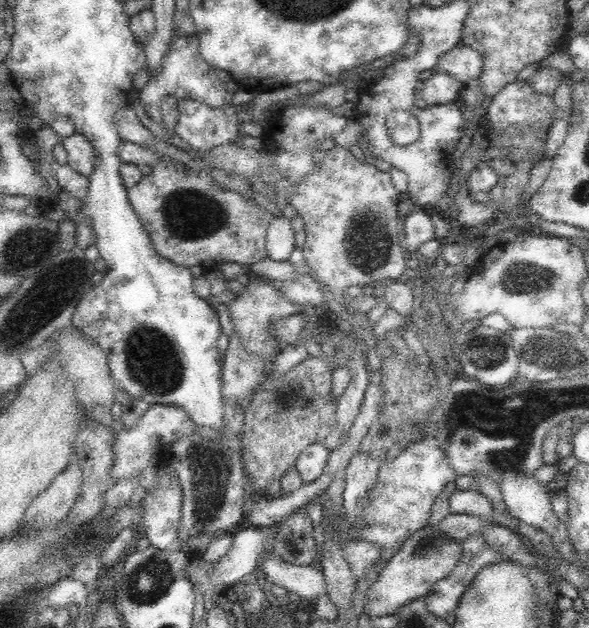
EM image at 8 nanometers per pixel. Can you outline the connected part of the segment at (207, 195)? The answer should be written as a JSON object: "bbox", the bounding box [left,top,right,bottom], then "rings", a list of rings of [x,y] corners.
{"bbox":[127,159,278,270],"rings":[[[159,159],[151,166],[152,172],[127,189],[132,209],[149,234],[154,250],[174,265],[192,268],[201,266],[210,270],[220,268],[225,262],[237,262],[245,267],[268,257],[266,234],[268,226],[278,215],[268,212],[265,201],[258,197],[246,197],[239,192],[218,184],[204,169],[191,169],[187,163],[176,164],[172,159]]]}

